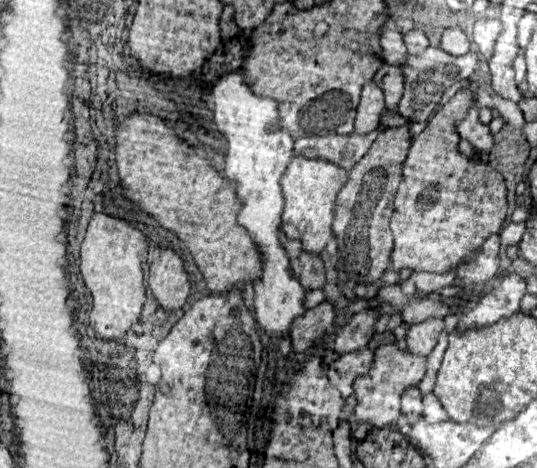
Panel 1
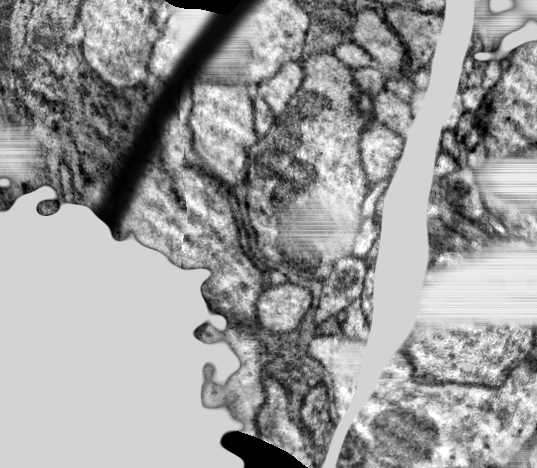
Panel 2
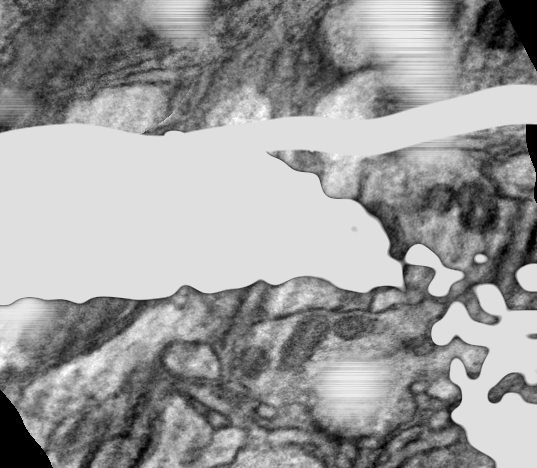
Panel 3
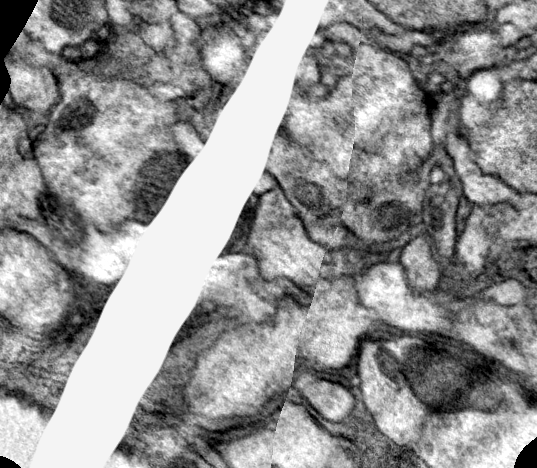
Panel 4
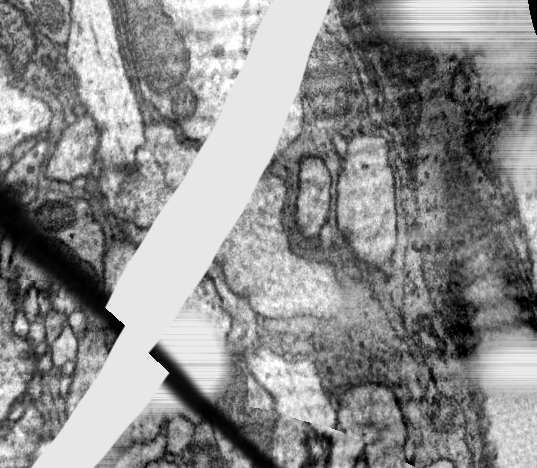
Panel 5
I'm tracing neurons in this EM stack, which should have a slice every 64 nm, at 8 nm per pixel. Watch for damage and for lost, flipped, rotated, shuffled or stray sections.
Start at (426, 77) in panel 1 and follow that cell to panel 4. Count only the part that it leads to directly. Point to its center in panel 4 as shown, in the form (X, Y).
(182, 49)

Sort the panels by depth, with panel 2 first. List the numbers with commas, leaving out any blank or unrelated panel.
2, 5, 3, 4, 1

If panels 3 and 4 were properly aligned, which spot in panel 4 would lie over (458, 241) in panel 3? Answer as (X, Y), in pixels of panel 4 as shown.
(114, 116)

